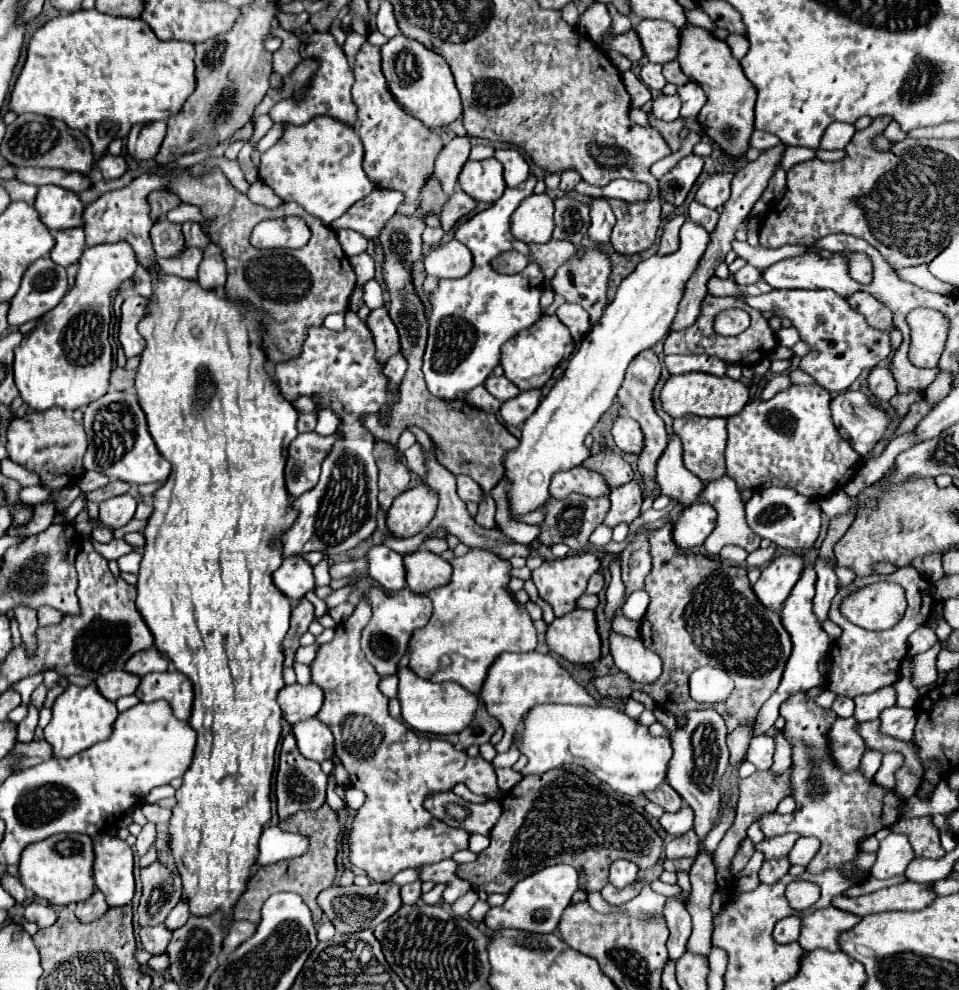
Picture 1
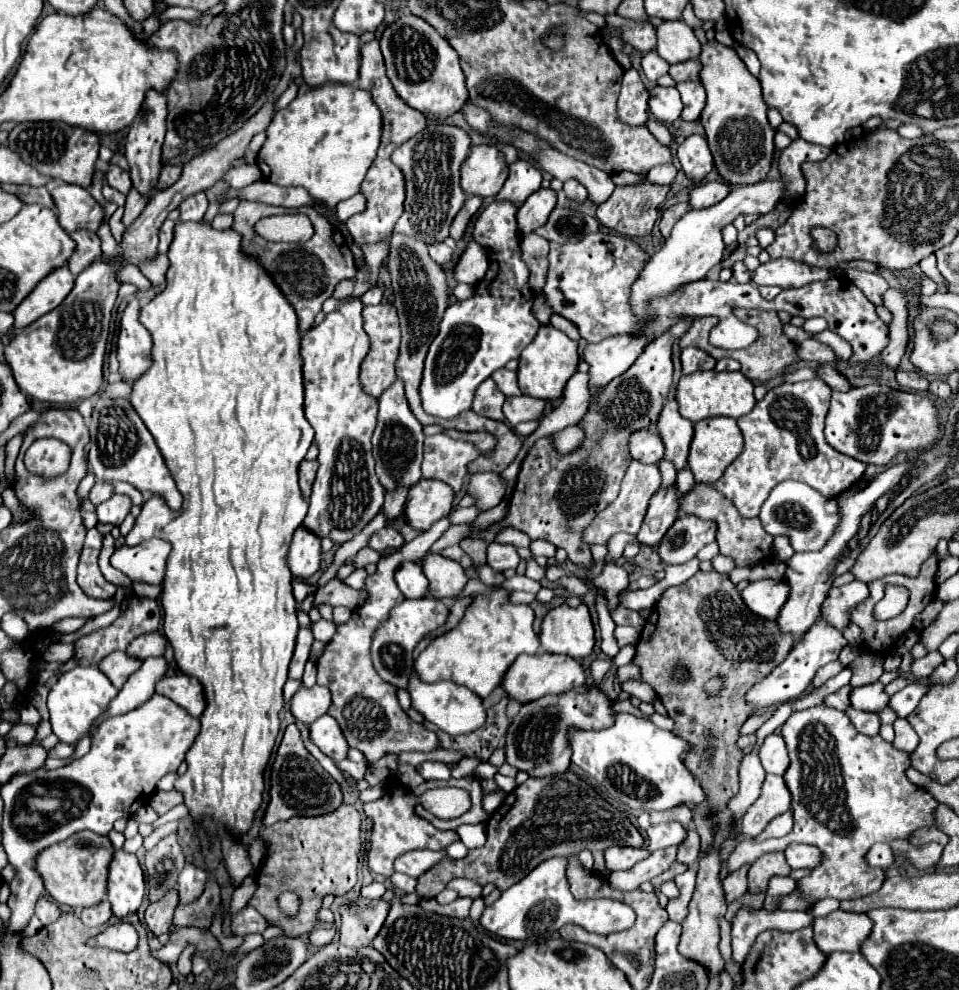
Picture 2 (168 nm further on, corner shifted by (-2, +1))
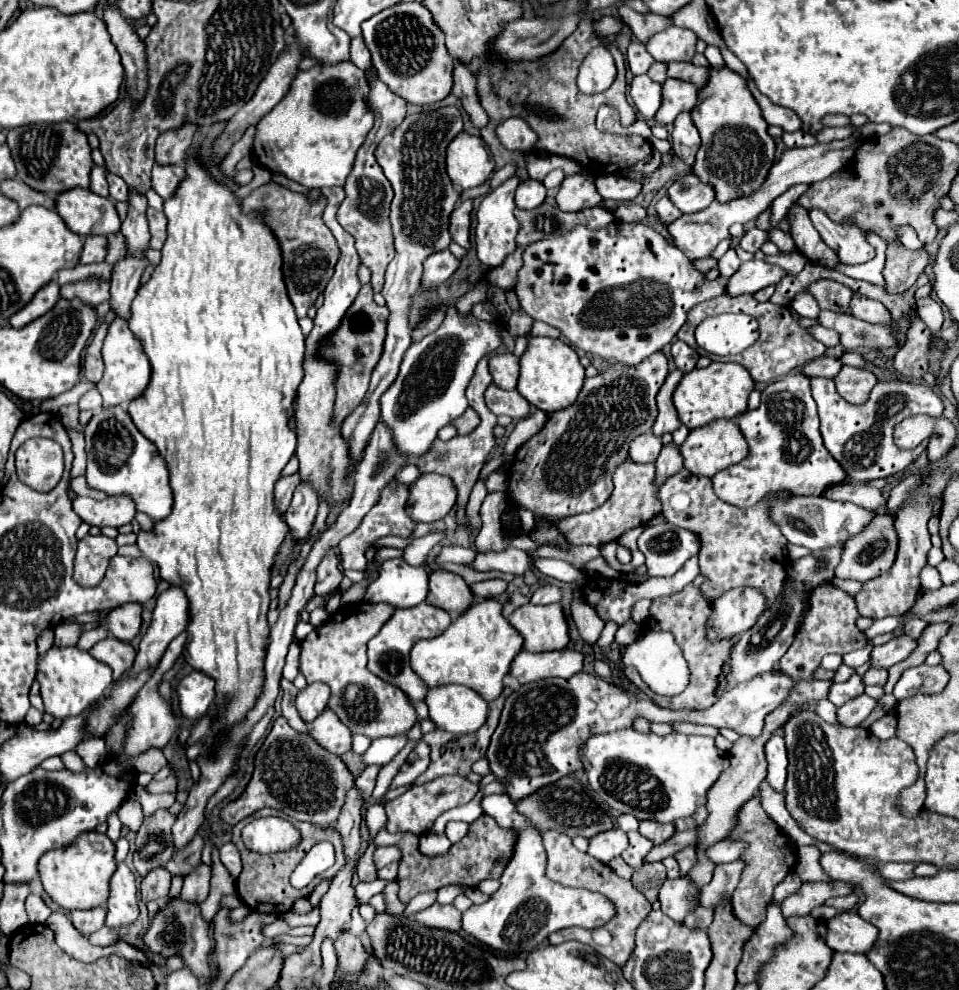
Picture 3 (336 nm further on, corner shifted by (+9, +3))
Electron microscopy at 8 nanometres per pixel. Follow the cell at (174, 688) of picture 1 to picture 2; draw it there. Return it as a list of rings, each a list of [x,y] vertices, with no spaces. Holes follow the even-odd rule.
[[[174,674],[174,676],[164,676],[156,684],[156,692],[174,700],[178,706],[182,706],[188,714],[200,716],[202,710],[206,708],[204,694],[202,694],[202,684],[186,674]]]

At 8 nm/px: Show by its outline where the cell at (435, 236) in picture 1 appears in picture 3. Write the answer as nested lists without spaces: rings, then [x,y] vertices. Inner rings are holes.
[[[435,252],[435,256],[429,256],[423,262],[423,278],[421,278],[421,286],[423,290],[431,290],[441,286],[443,282],[447,282],[453,272],[459,268],[459,260],[449,252]]]

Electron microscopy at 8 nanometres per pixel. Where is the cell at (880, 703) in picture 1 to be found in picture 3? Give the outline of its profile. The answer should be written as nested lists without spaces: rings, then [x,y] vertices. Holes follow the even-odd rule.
[[[853,674],[847,682],[833,684],[833,686],[829,688],[829,700],[839,708],[839,706],[843,706],[845,702],[853,700],[855,696],[863,694],[863,688],[865,688],[865,686],[863,686],[861,678],[859,678],[857,674]]]

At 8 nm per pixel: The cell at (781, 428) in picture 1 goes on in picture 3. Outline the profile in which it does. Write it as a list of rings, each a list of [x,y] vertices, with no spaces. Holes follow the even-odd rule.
[[[787,374],[767,384],[761,392],[759,408],[735,420],[749,444],[749,456],[711,478],[715,494],[723,502],[739,508],[751,506],[763,492],[771,492],[771,488],[791,488],[797,496],[821,496],[829,486],[845,482],[843,468],[839,468],[837,460],[823,446],[817,404],[805,374]]]

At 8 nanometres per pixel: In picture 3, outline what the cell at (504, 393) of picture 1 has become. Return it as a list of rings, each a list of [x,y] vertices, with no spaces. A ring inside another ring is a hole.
[[[511,352],[495,354],[495,356],[489,358],[489,368],[491,368],[493,382],[499,384],[499,388],[513,390],[517,386],[517,378],[519,378],[519,356],[515,356]]]

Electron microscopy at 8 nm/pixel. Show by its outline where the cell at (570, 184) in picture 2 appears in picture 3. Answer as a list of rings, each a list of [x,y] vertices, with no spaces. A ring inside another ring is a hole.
[[[589,174],[567,176],[559,188],[557,204],[563,212],[579,212],[601,204],[601,194],[595,188],[595,180]]]

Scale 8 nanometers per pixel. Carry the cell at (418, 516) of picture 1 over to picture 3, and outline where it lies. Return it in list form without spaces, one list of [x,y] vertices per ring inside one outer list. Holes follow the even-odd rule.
[[[423,474],[411,484],[409,516],[417,522],[437,522],[449,514],[457,502],[457,490],[449,476]]]

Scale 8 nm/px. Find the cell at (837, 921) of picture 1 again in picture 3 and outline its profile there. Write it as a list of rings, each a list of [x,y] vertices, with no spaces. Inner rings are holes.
[[[841,912],[827,922],[825,942],[835,952],[859,952],[865,954],[873,948],[879,930],[863,920],[857,912]]]

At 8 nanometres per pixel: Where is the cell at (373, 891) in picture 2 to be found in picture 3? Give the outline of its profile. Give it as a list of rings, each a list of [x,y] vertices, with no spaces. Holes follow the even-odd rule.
[[[357,899],[357,906],[355,906],[351,914],[351,922],[349,924],[349,931],[353,935],[362,938],[363,936],[365,936],[365,932],[366,932],[365,928],[367,925],[365,924],[365,921],[362,919],[362,917],[359,914],[359,906],[360,906],[360,902]]]

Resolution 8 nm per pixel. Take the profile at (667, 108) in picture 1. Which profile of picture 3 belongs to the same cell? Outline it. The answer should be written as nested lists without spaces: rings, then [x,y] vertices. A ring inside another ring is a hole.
[[[647,74],[643,76],[635,76],[631,80],[631,90],[629,90],[635,106],[637,106],[637,112],[645,118],[645,120],[651,120],[661,104],[661,84],[653,82]]]

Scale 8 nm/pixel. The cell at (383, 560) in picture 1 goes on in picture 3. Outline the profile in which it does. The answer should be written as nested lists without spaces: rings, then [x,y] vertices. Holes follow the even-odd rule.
[[[403,558],[381,564],[379,578],[367,588],[367,602],[387,602],[395,608],[413,608],[429,594],[429,572],[423,566],[409,566]]]

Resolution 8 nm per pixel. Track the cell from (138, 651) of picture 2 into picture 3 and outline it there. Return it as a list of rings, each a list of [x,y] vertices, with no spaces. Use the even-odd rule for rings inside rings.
[[[139,602],[121,604],[105,614],[105,624],[109,626],[115,638],[131,642],[139,634],[139,628],[141,628],[141,610],[143,606]]]

